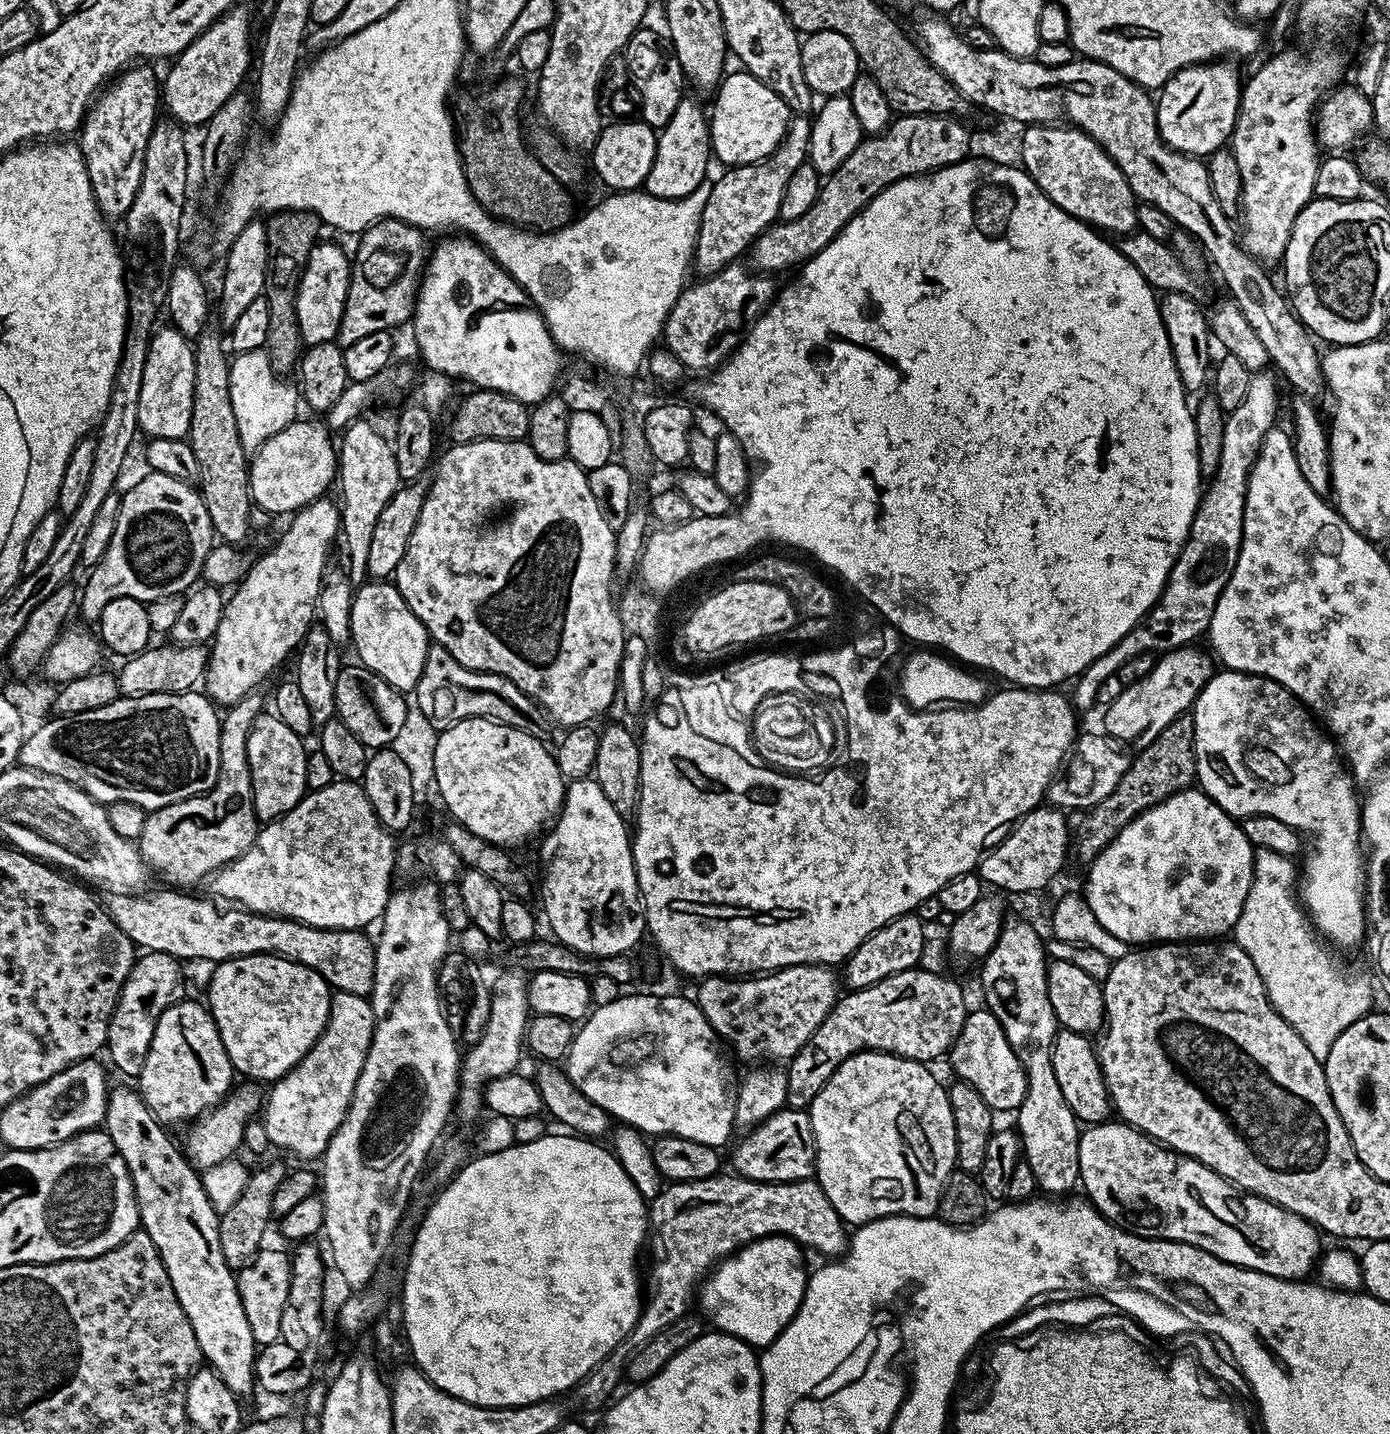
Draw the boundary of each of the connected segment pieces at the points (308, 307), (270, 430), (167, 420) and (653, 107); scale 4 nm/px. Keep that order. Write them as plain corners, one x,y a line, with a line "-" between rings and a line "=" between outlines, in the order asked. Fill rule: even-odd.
318,242
310,250
306,270
296,291
298,330
305,345
330,344
335,341
346,306
347,291
350,290
352,263
349,253
344,253
336,244
=
252,349
231,361
230,398
238,423
239,437
248,453
255,453
270,437
280,433
297,419
300,407
299,389
276,375
272,360
265,349
=
171,326
160,327
149,340
142,389
138,400
139,429
147,437
185,439
194,402
194,360
191,341
=
649,26
637,28
628,43
622,49
625,64
628,67
631,87
636,87
640,95
639,119
654,129
665,128
674,118
674,110
678,110
678,102
685,99
684,84
686,77
676,57
676,47
667,35
655,32

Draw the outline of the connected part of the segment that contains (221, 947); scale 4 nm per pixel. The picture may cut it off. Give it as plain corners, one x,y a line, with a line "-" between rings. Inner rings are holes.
184,890
152,891
143,894
108,892
102,900
118,930
122,930
122,934
126,934
137,949
170,954
181,962
219,962
250,954
270,954
305,964
310,970
322,974
324,981
337,992
367,997
372,991
376,949
373,941
364,937
363,931
306,926
297,920
251,912
239,904
221,902
216,898
203,900
200,896
188,896
192,894

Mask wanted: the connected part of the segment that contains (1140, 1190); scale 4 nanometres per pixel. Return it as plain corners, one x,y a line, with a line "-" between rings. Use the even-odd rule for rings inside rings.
1105,1122
1102,1124
1093,1124
1085,1127
1080,1134
1078,1142
1078,1166
1080,1167
1080,1184
1084,1188
1083,1195
1087,1197
1093,1208
1100,1212
1112,1224
1118,1225
1120,1228
1127,1228
1137,1234
1143,1233
1145,1236
1159,1238
1161,1240
1173,1240
1174,1242
1182,1242
1189,1244
1195,1248
1206,1250
1210,1254
1214,1254
1222,1262
1230,1262
1239,1268
1249,1268
1250,1270
1258,1270
1262,1274
1270,1274
1279,1280
1295,1280
1303,1281
1308,1271
1317,1267
1318,1261
1322,1255
1322,1247
1320,1248
1321,1233
1316,1225
1311,1224
1306,1218
1302,1218
1298,1214
1294,1214
1290,1210
1286,1210
1282,1206
1278,1206
1274,1202
1270,1202
1266,1198
1256,1196
1253,1192
1241,1192
1236,1185
1231,1184
1229,1180
1224,1180
1217,1174
1213,1168
1207,1168
1202,1162
1198,1162
1189,1156
1183,1156
1181,1152
1175,1152
1172,1148
1165,1148
1164,1145
1156,1143
1144,1133
1132,1128
1129,1124
1123,1122

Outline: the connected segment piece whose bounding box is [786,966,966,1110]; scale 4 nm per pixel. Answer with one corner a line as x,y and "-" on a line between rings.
924,966
890,974
890,978
874,982
874,986
845,993
802,1050
787,1061
787,1107
807,1109
837,1066
856,1052
889,1052
907,1060
933,1062
951,1049
966,1019
963,990
954,981
927,972

